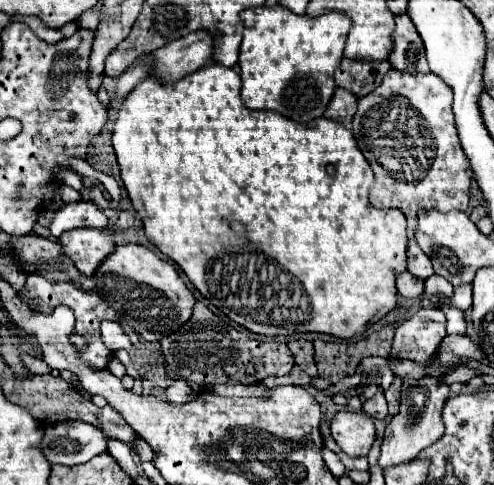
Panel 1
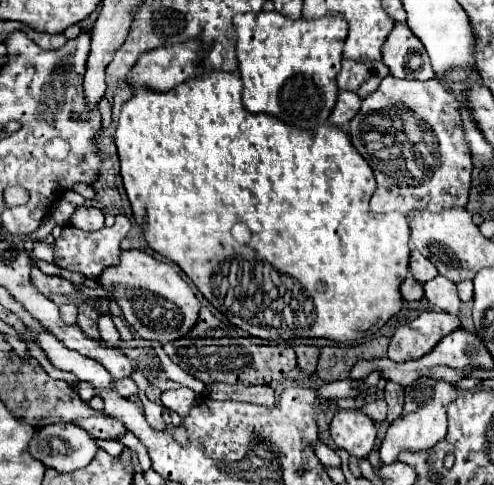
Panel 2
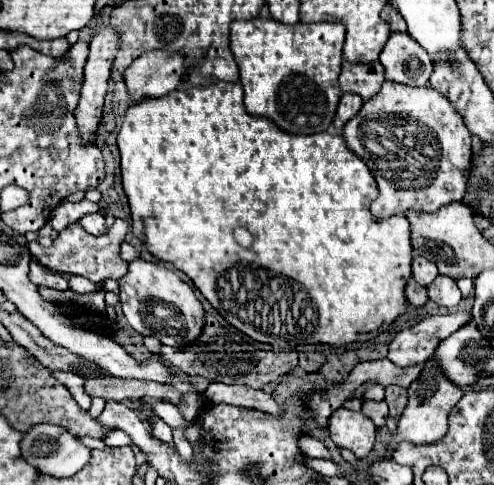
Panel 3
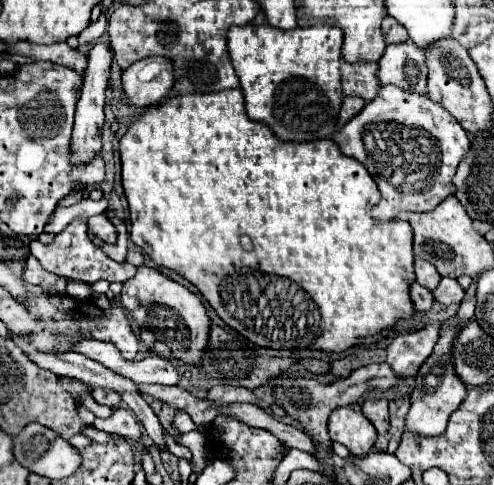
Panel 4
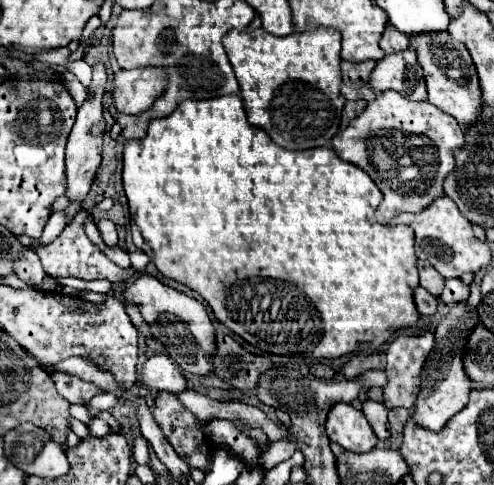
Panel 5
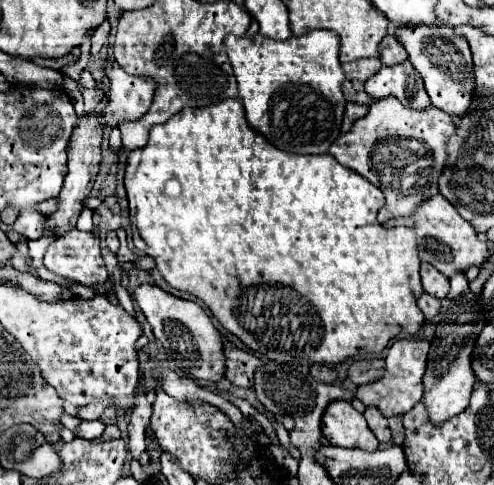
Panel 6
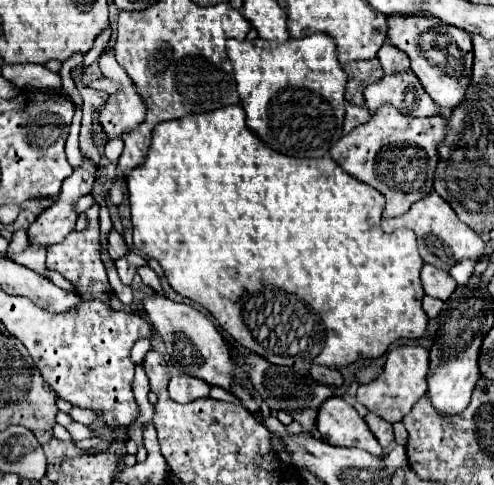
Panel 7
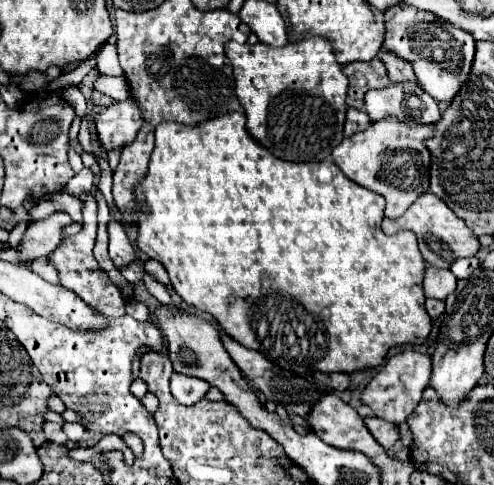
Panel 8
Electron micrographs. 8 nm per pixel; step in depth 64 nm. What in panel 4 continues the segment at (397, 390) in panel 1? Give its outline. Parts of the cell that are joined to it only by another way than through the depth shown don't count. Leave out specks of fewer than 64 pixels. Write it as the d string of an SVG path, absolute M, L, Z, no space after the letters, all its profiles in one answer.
M402 396L389 401L389 434L390 444L388 444L388 452L394 454L398 444L400 444L400 436L404 432L404 416L410 409L410 399L407 396Z

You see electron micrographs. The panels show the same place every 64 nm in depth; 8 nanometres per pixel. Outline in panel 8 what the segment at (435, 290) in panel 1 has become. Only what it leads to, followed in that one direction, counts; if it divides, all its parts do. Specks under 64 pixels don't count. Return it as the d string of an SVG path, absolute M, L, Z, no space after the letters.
M462 258L462 260L456 260L452 264L452 274L458 278L458 280L464 280L464 278L470 278L470 274L478 268L478 258Z

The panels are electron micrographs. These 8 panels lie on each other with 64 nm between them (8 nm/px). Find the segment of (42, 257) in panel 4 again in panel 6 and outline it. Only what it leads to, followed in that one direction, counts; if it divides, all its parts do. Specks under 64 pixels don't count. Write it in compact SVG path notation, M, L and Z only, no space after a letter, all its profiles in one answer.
M94 211L93 215L94 221L94 230L92 232L80 232L80 230L70 230L70 232L66 232L64 236L60 236L60 238L56 238L50 246L48 246L48 250L46 250L46 254L44 254L44 266L50 270L50 272L54 272L54 274L60 274L60 276L66 276L66 278L72 278L72 280L76 280L76 282L80 282L80 284L84 284L84 286L88 286L88 288L92 288L94 284L98 284L98 282L104 282L104 280L108 280L110 278L110 272L106 270L106 264L104 264L104 258L100 252L100 240L98 235L98 223L99 218Z

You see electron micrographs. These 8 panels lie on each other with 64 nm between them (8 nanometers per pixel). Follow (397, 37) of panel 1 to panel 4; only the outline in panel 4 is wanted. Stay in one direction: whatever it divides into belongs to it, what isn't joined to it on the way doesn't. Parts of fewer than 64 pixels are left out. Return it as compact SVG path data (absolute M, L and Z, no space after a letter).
M412 40L386 46L378 64L378 80L382 84L396 84L408 92L426 92L426 56L422 48L412 44Z

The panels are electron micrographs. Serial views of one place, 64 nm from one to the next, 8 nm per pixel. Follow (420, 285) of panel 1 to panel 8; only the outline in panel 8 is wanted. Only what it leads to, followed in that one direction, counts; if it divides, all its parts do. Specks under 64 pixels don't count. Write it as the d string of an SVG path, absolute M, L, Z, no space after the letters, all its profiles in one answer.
M426 298L426 312L430 314L432 320L436 320L444 312L444 302L442 300L434 300L434 298Z

